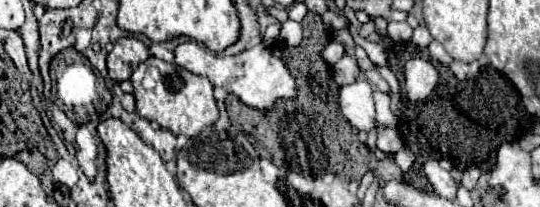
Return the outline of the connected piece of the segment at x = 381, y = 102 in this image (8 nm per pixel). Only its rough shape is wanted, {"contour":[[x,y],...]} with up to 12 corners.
{"contour":[[375,92],[377,126],[397,126],[389,94]]}

